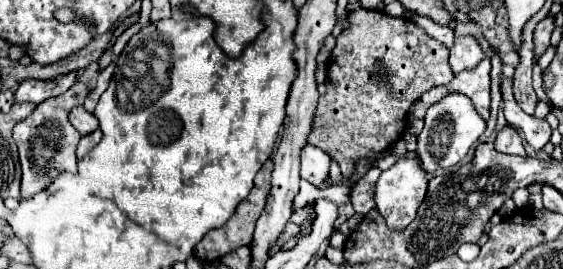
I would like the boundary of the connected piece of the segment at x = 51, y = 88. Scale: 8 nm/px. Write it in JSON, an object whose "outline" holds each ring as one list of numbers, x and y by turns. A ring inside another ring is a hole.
{"outline":[[76,72,60,76,58,80,26,80,18,86,16,102,34,102,40,104,52,96,66,92,76,82]]}

